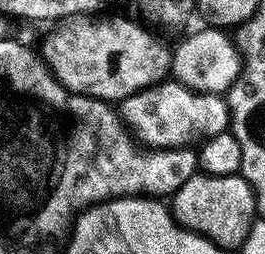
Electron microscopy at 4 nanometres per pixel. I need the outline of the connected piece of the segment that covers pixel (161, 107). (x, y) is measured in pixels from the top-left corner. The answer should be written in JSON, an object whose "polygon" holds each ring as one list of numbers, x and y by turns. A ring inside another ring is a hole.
{"polygon":[[174,80,146,86,122,99,121,116,136,139,147,148,187,148,200,139,224,133,229,126,227,100,223,94,197,94]]}

